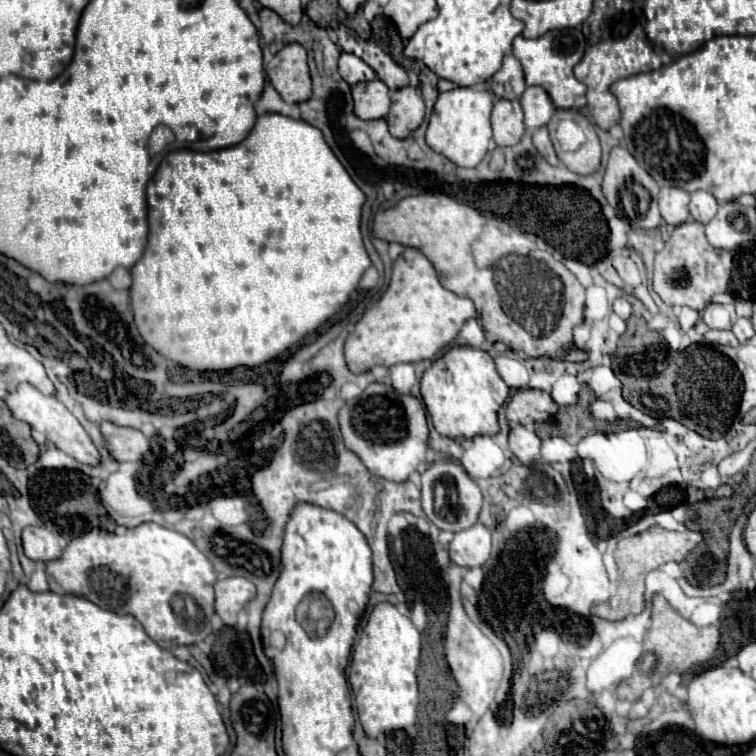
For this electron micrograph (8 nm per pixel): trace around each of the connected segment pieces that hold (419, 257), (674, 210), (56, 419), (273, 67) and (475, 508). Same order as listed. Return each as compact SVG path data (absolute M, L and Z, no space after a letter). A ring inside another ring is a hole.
M406 247L394 261L386 293L362 315L354 333L346 339L346 365L352 373L364 373L374 365L392 367L398 363L434 359L434 355L458 335L464 321L472 317L476 317L474 303L468 297L444 289L432 263L418 249Z
M662 187L658 195L660 215L668 225L682 225L690 217L688 213L688 199L690 195L680 187Z
M22 383L16 387L16 391L10 391L6 395L6 405L10 409L10 413L16 419L26 421L32 429L38 429L40 433L44 433L48 437L48 443L62 449L64 453L68 453L70 457L74 457L80 463L88 463L88 465L96 465L100 461L100 453L96 451L96 447L92 445L90 437L86 435L86 431L82 429L82 425L78 423L78 419L54 397L54 395L44 395L40 393L34 385L30 383Z
M298 43L284 45L268 63L268 79L286 103L306 101L312 85L304 47Z
M440 459L434 461L424 473L422 473L422 509L428 515L428 519L442 531L462 531L472 527L478 521L478 513L482 507L482 493L476 485L476 481L464 471L464 467L454 459ZM438 487L442 491L442 503L436 501Z

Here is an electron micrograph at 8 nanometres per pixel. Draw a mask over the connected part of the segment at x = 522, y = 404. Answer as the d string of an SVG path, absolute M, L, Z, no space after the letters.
M518 389L506 405L506 419L510 423L534 425L550 421L558 413L558 405L546 391L540 389Z

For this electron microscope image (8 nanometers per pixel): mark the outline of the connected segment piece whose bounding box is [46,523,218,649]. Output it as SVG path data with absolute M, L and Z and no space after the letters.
M142 523L134 529L126 529L122 535L92 529L72 539L62 559L46 565L46 573L50 591L54 581L62 593L90 599L98 603L98 607L118 615L136 617L146 633L164 649L188 645L190 637L194 637L190 631L180 629L176 621L170 607L174 595L194 597L206 617L214 613L214 585L218 581L214 565L186 535L156 523Z

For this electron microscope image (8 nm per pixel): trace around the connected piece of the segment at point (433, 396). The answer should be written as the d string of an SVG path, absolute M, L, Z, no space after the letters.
M452 347L438 357L430 369L424 371L420 381L424 405L432 417L434 429L450 439L496 435L498 433L498 409L508 399L508 385L496 371L490 353L474 347Z

